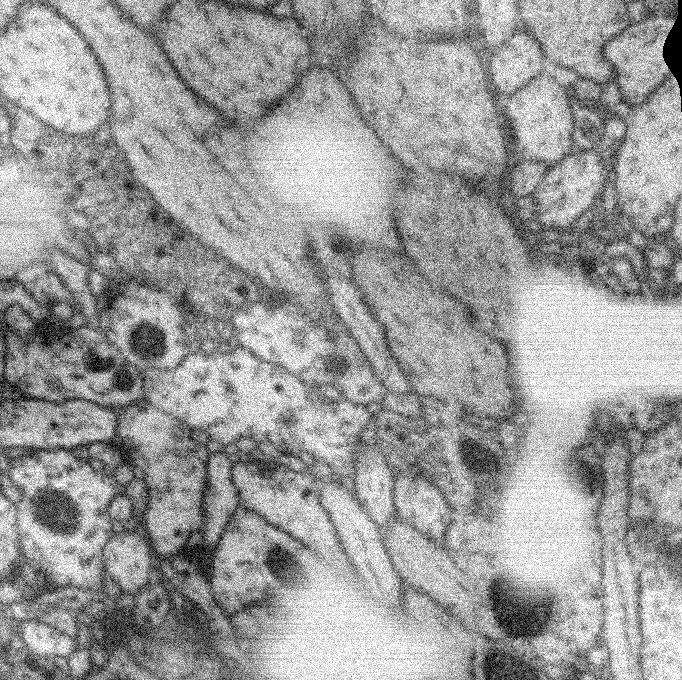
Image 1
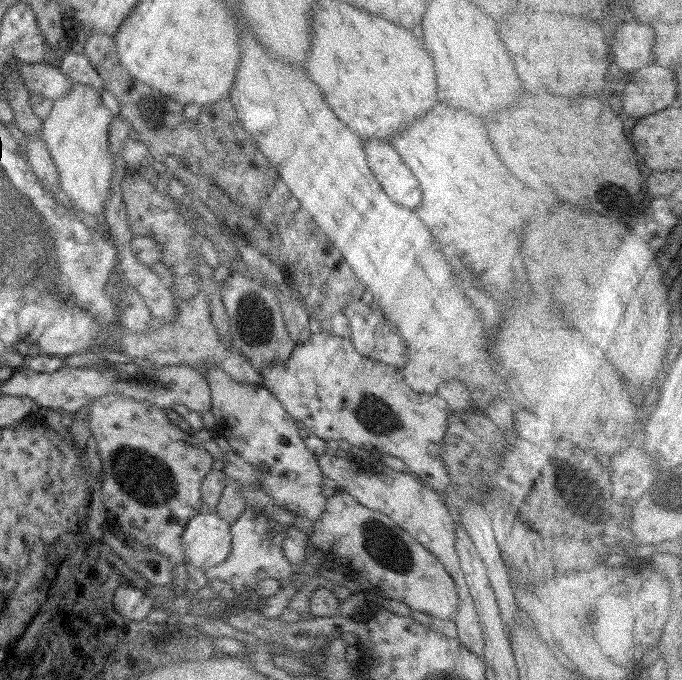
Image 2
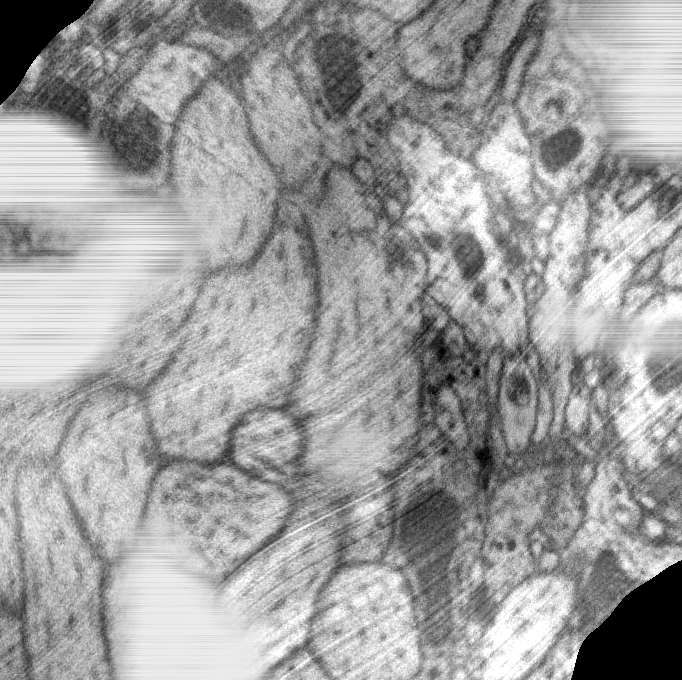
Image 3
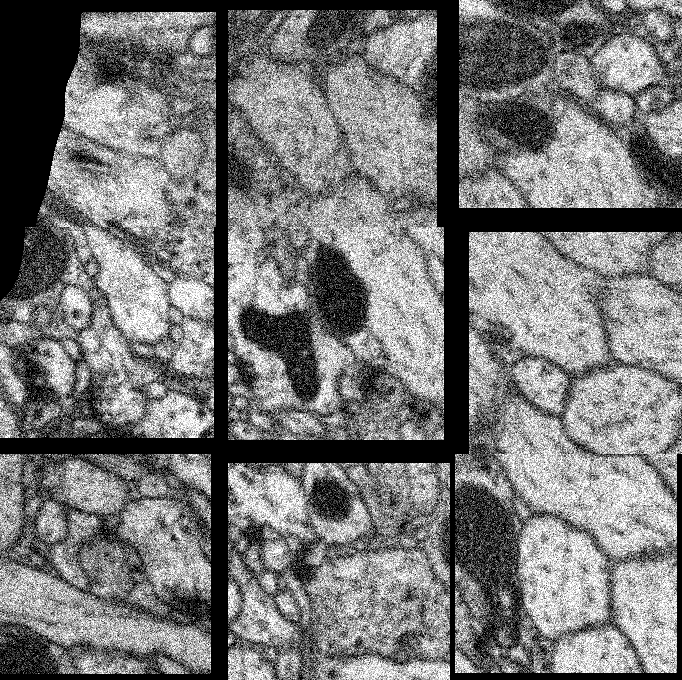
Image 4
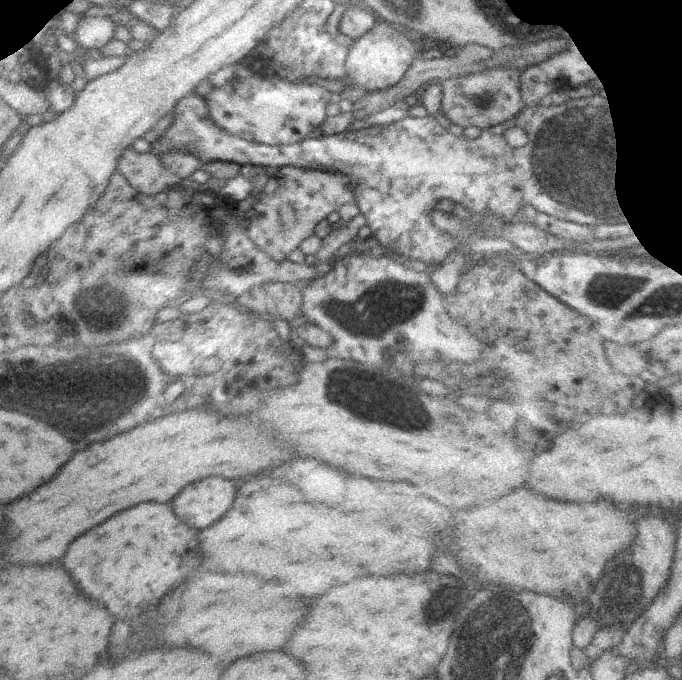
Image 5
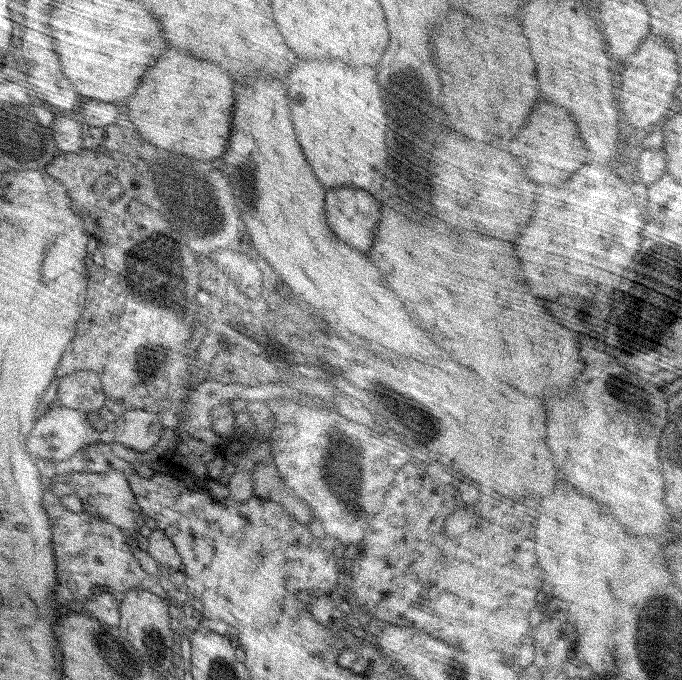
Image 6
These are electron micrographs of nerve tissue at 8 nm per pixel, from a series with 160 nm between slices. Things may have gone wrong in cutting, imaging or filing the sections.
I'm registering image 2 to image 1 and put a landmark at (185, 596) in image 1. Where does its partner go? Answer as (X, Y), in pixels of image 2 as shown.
(266, 562)

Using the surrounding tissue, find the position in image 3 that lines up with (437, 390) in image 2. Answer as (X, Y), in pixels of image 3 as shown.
(398, 236)

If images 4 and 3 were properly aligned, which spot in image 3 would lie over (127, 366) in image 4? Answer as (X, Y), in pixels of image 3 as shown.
(611, 165)

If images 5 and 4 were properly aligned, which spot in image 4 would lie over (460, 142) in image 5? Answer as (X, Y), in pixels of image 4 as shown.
(87, 356)

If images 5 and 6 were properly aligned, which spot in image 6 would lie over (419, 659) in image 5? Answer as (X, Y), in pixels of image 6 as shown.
(616, 234)

